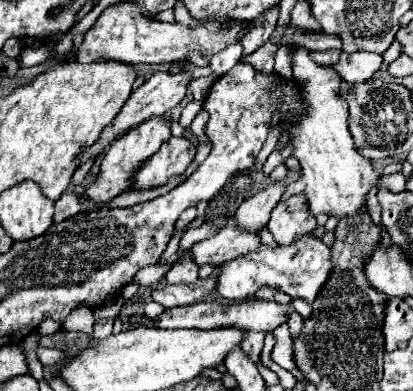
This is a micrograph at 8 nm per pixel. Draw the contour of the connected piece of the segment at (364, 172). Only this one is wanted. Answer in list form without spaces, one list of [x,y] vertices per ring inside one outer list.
[[[297,48],[293,54],[293,76],[303,88],[305,102],[309,104],[309,112],[301,116],[299,124],[291,128],[291,138],[295,140],[293,156],[301,162],[303,174],[297,182],[291,182],[281,196],[283,202],[287,196],[297,192],[305,192],[309,200],[309,212],[313,216],[327,214],[339,220],[349,220],[349,228],[355,228],[363,216],[369,216],[367,194],[377,188],[381,174],[375,170],[369,158],[363,158],[353,138],[347,130],[347,104],[337,96],[339,92],[339,76],[331,68],[323,68],[309,58],[307,48]]]

